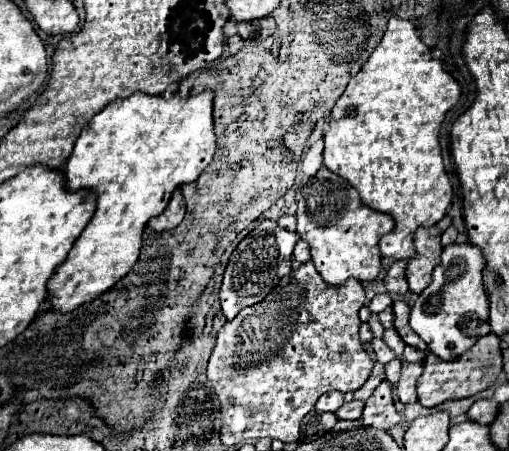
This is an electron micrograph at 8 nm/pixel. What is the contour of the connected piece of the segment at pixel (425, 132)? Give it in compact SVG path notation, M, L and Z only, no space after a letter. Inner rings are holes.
M392 16L384 38L364 62L360 72L348 82L344 94L332 108L332 120L324 134L324 166L348 180L360 194L360 200L378 212L394 218L394 230L382 236L380 252L384 260L410 260L414 256L414 232L418 226L434 226L444 218L452 202L452 186L444 172L438 132L444 114L458 102L460 86L430 56L430 48L416 36L414 24Z

